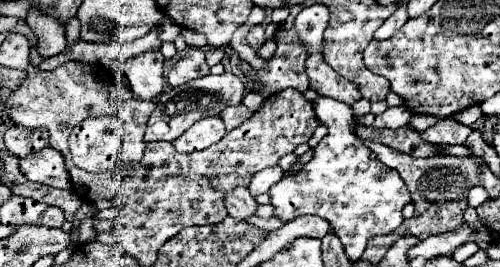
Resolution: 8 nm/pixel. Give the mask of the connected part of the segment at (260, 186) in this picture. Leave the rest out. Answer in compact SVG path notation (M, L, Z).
M276 165L276 167L270 167L270 169L264 169L264 171L258 171L258 173L252 177L248 189L250 189L250 193L252 193L254 197L256 197L256 195L262 195L262 193L268 193L268 189L270 189L274 183L278 183L282 177L284 177L284 171L282 171L278 165Z

